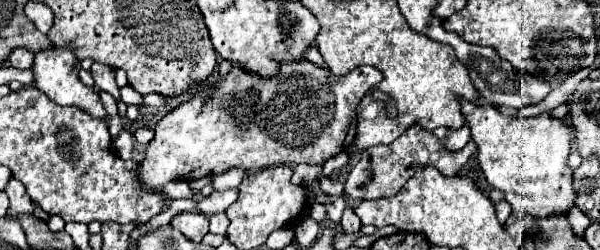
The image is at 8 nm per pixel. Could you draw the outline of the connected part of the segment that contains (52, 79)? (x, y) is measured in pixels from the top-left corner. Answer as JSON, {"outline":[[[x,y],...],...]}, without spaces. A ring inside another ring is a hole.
{"outline":[[[54,48],[54,50],[46,50],[46,52],[38,52],[34,58],[34,84],[46,92],[46,96],[50,96],[50,100],[54,100],[56,104],[62,106],[78,106],[84,112],[88,112],[92,118],[100,118],[100,120],[108,120],[108,114],[100,102],[98,92],[94,92],[92,88],[84,86],[78,78],[78,70],[80,70],[80,62],[76,60],[76,56],[72,56],[70,48]]]}

